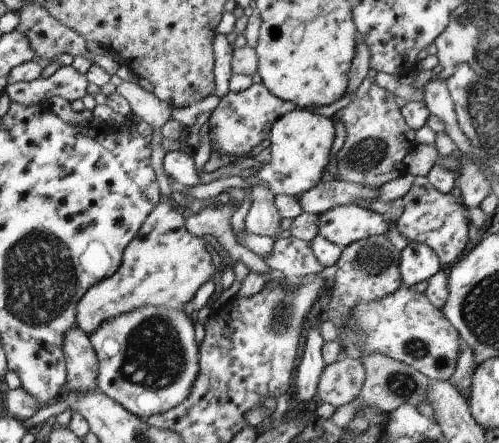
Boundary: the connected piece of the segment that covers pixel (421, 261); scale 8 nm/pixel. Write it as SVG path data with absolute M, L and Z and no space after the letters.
M408 242L401 253L401 274L406 287L429 281L442 268L437 254L425 244Z

